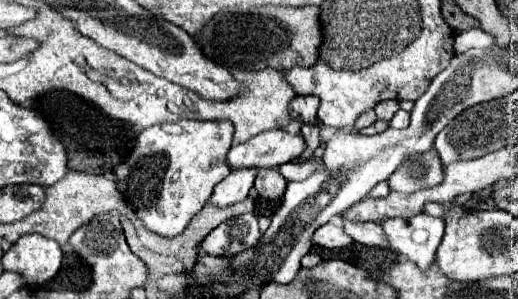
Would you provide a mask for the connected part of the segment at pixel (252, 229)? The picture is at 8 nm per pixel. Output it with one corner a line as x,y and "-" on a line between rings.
240,214
216,226
214,232
210,232
198,244
198,254
230,258
252,248
260,240
260,236
258,218
254,214

